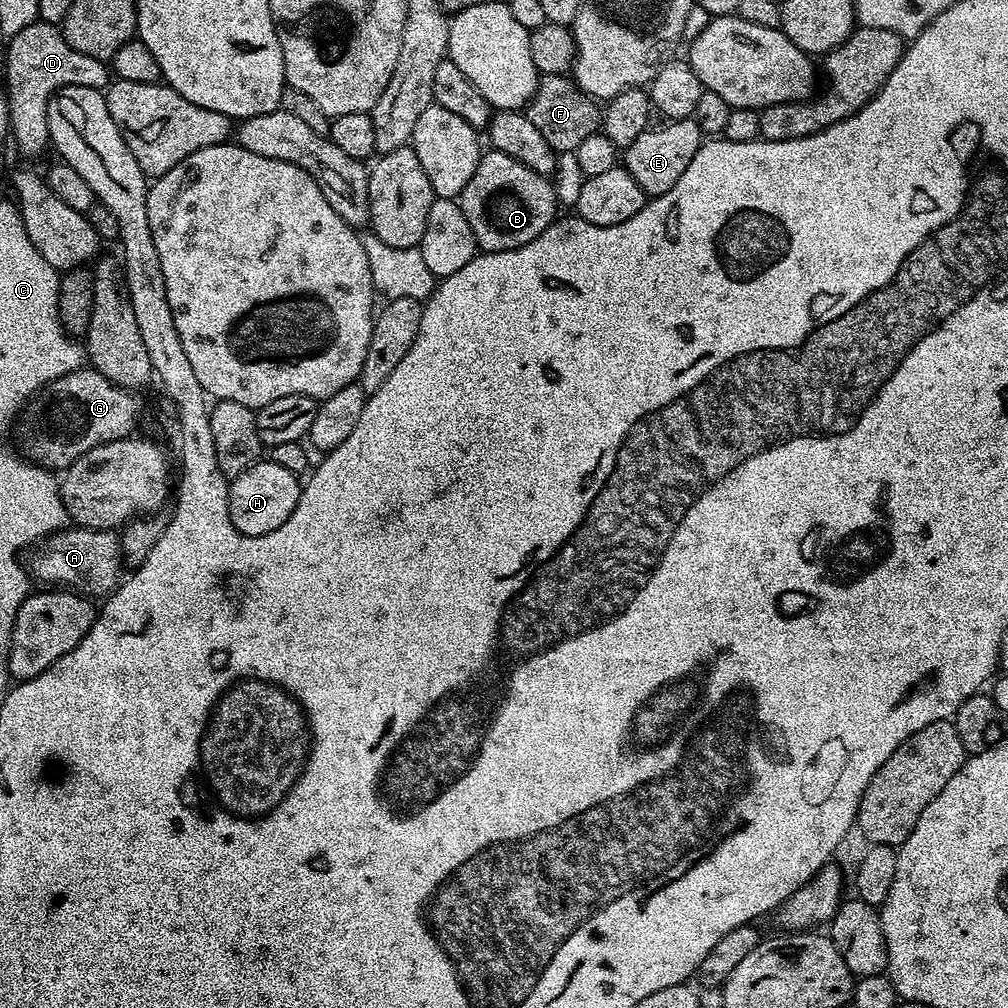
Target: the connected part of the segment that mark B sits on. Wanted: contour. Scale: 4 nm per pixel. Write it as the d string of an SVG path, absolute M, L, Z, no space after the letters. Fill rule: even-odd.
M495 150L481 155L478 170L474 170L474 178L466 182L458 203L462 214L466 214L466 222L470 222L470 230L474 230L480 252L505 252L526 246L526 242L534 242L558 216L553 181L530 170L530 166L522 166L522 162L510 158L510 154Z

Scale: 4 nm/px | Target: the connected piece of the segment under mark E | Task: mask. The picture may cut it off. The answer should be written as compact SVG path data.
M695 119L674 120L665 125L665 128L652 126L648 131L638 134L638 138L634 138L622 156L623 167L628 169L632 181L648 198L666 194L666 190L670 190L670 186L682 178L682 170L690 166L690 158L694 158L702 143L702 133Z

